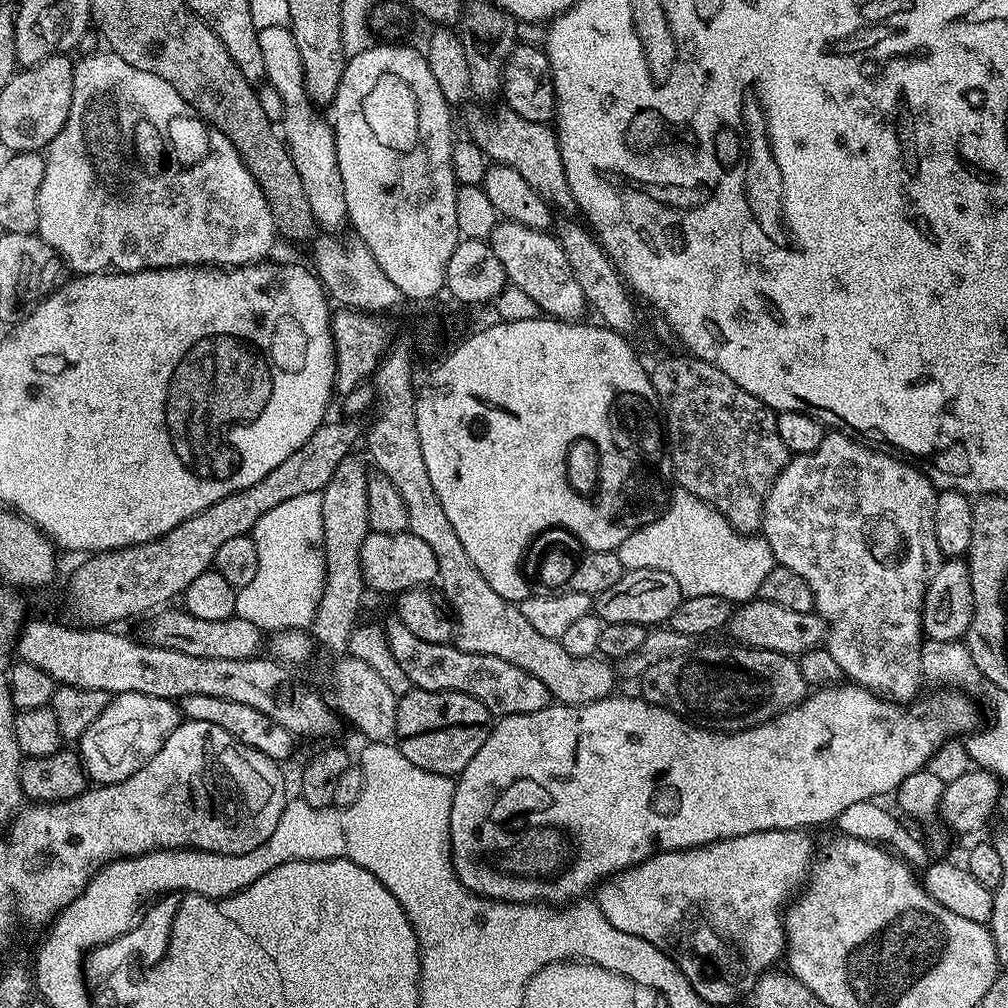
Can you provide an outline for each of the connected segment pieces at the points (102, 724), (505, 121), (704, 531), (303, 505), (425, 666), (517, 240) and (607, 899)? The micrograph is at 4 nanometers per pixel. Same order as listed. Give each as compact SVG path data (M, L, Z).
M115 693L109 699L106 710L94 718L86 734L82 734L78 741L84 775L96 786L117 784L130 778L130 774L142 770L142 766L146 766L146 762L162 750L166 738L170 738L181 722L182 713L171 700L154 698L150 694Z
M501 110L496 120L487 120L480 112L470 113L468 120L471 139L487 154L489 161L518 170L518 174L522 174L522 178L526 178L532 189L553 209L561 208L564 214L577 211L574 194L570 194L566 182L566 170L562 170L562 154L556 133L548 124L526 122L526 118L507 110Z
M683 490L671 493L668 507L657 520L633 528L616 553L629 572L662 570L662 574L670 574L684 596L713 596L733 602L757 599L766 574L778 566L766 541L740 532L716 508Z
M320 493L301 494L298 498L290 498L274 506L274 510L266 510L266 514L262 514L262 518L258 518L252 527L250 535L254 546L258 546L258 574L254 574L254 582L250 582L250 586L237 591L236 615L246 618L246 622L254 622L254 626L258 626L264 634L285 632L290 628L311 629L326 582Z
M395 618L383 621L382 627L389 648L398 665L406 672L412 688L470 694L470 698L478 698L478 702L482 702L496 718L534 714L553 703L550 690L546 690L546 682L534 678L534 674L526 674L526 670L518 670L518 666L510 666L510 662L502 662L502 658L494 658L490 654L470 654L452 642L422 642L422 638L410 634L403 622Z
M501 219L487 238L487 244L498 254L498 262L508 275L508 283L518 286L529 298L534 298L537 309L553 320L579 321L586 312L582 286L566 262L560 241L551 231L522 226L519 220Z
M770 830L769 832L751 832L750 834L742 834L738 838L726 838L725 840L715 840L712 844L703 844L697 848L679 848L673 852L656 852L650 858L646 858L641 864L636 864L633 868L625 868L624 871L616 873L615 876L609 876L595 889L594 903L600 907L602 914L606 918L606 922L610 922L610 926L618 926L618 930L623 930L625 934L634 934L638 938L642 938L646 942L650 942L650 946L654 946L658 950L662 950L670 959L676 962L679 966L680 972L686 974L686 978L690 982L692 989L706 1002L710 1002L713 1006L720 1006L720 1004L732 1004L739 996L747 997L751 993L752 988L756 985L756 979L763 976L766 970L772 970L777 967L776 964L781 963L782 957L786 952L786 941L784 938L784 917L782 913L785 911L786 905L789 903L790 898L795 897L797 893L803 889L806 881L810 876L810 865L814 860L814 848L812 852L812 840L807 831L804 830L785 830L779 832L778 830Z

